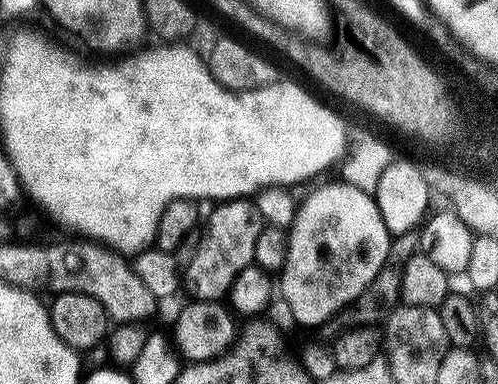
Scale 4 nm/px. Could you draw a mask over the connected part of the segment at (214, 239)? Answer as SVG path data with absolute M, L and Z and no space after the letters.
M252 199L227 200L216 205L217 208L209 216L205 224L205 233L193 252L193 257L187 260L187 284L193 287L193 296L203 300L221 300L232 288L235 278L253 264L255 242L259 242L259 234L263 227L263 219L256 203Z

